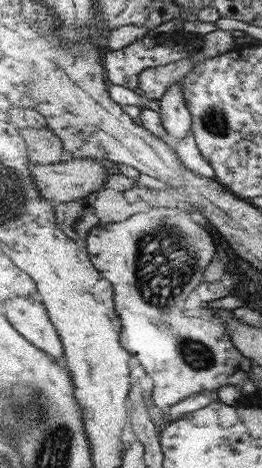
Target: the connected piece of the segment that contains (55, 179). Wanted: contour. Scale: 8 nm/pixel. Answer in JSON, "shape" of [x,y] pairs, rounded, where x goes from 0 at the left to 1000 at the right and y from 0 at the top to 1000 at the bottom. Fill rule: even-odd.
{"shape":[[[282,338],[187,353],[134,348],[122,368],[160,415],[202,434],[294,429],[385,410],[427,376],[359,338]]]}

